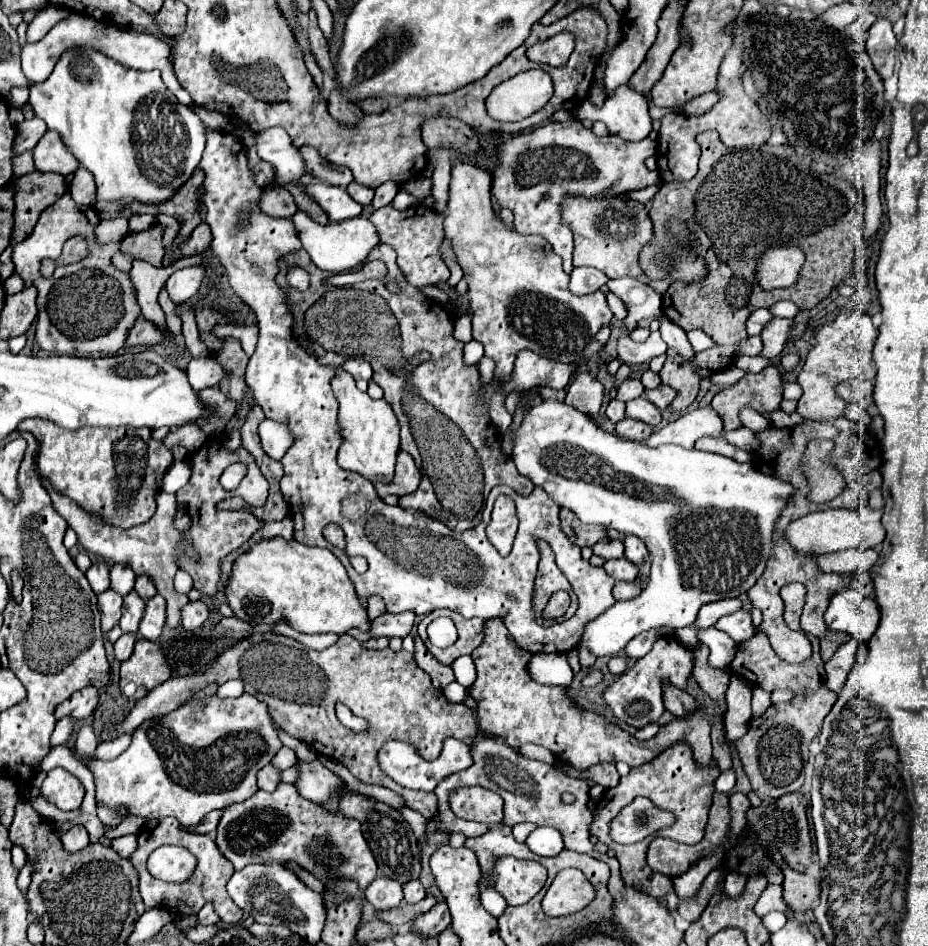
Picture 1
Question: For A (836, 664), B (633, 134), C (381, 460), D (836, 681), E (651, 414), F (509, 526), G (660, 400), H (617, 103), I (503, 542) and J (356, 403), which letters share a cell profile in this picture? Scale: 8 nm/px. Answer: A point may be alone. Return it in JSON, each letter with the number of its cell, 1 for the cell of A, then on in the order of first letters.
{"A":1,"B":2,"C":3,"D":1,"E":4,"F":5,"G":6,"H":2,"I":5,"J":3}

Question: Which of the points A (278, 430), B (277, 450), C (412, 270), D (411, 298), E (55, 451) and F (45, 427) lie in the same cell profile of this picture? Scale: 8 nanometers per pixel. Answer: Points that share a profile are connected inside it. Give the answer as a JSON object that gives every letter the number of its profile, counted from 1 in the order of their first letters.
{"A":1,"B":1,"C":2,"D":3,"E":4,"F":4}

